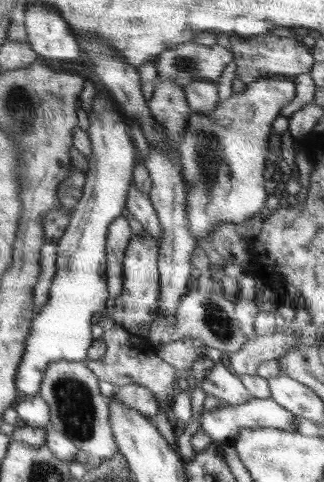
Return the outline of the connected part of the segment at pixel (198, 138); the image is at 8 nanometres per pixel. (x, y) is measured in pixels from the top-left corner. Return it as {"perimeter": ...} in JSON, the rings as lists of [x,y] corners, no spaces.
{"perimeter":[[[272,75],[260,77],[247,83],[245,92],[233,92],[227,100],[220,100],[219,105],[209,114],[190,112],[187,126],[177,141],[178,152],[182,159],[182,173],[186,187],[186,212],[188,224],[196,241],[208,238],[215,226],[219,224],[241,223],[248,220],[265,206],[265,159],[269,155],[269,133],[273,121],[280,116],[281,109],[296,96],[294,77]]]}

